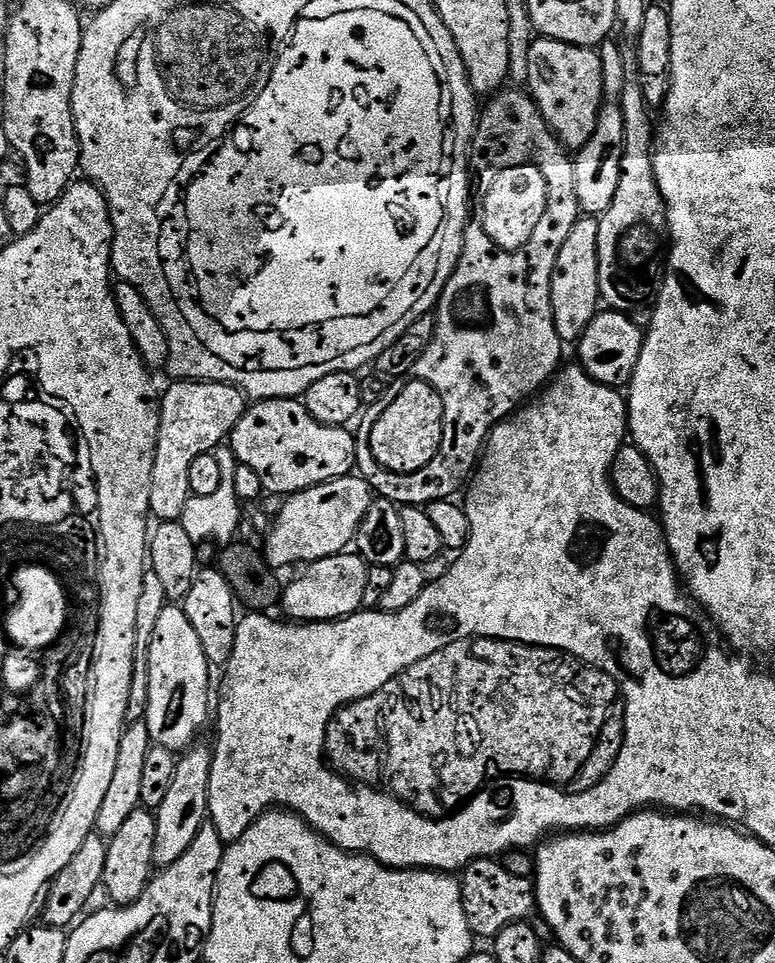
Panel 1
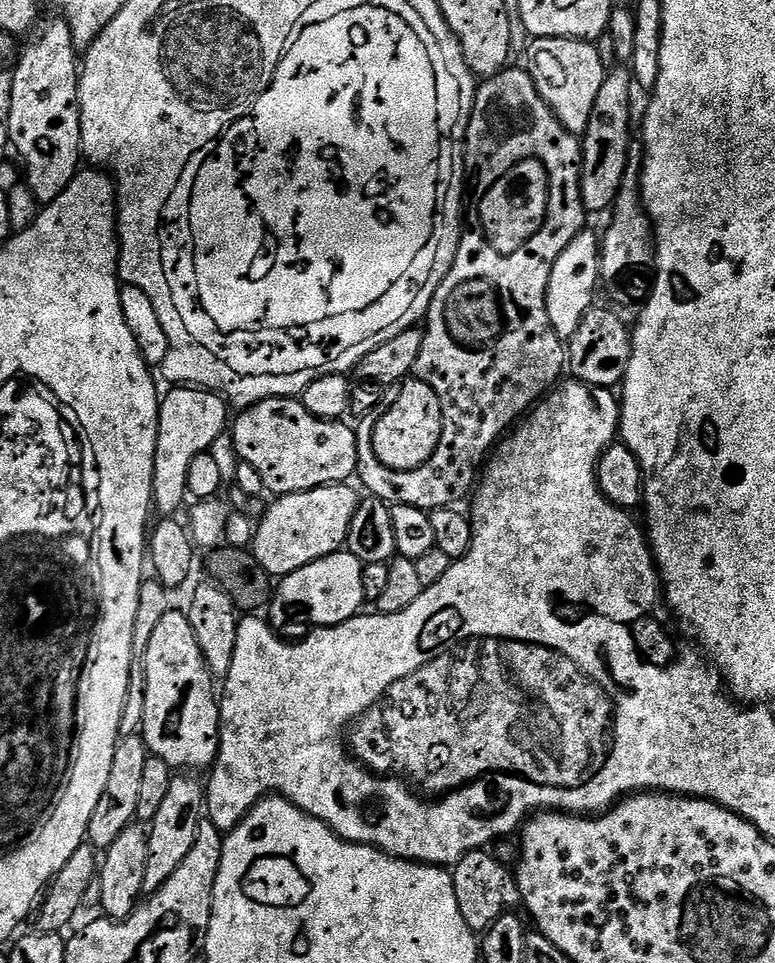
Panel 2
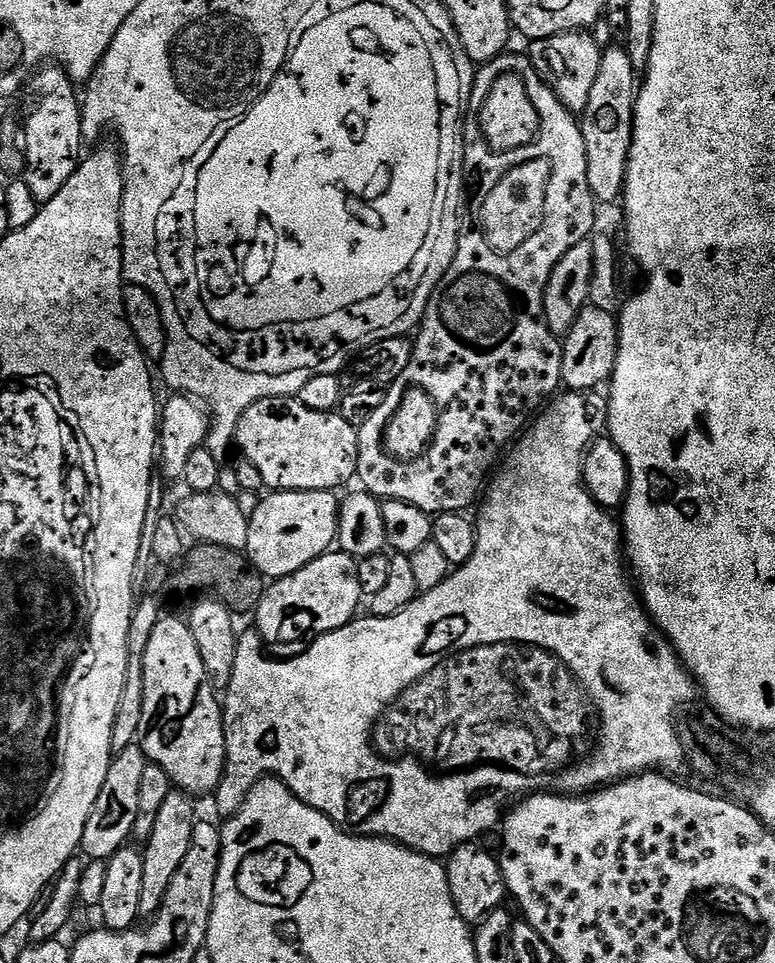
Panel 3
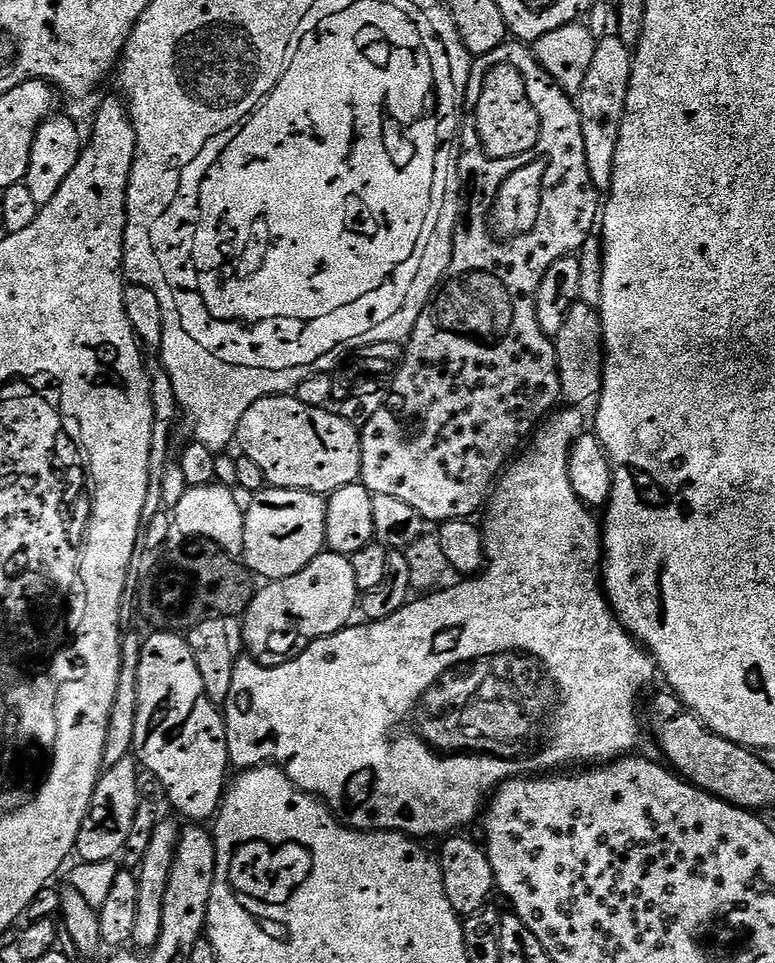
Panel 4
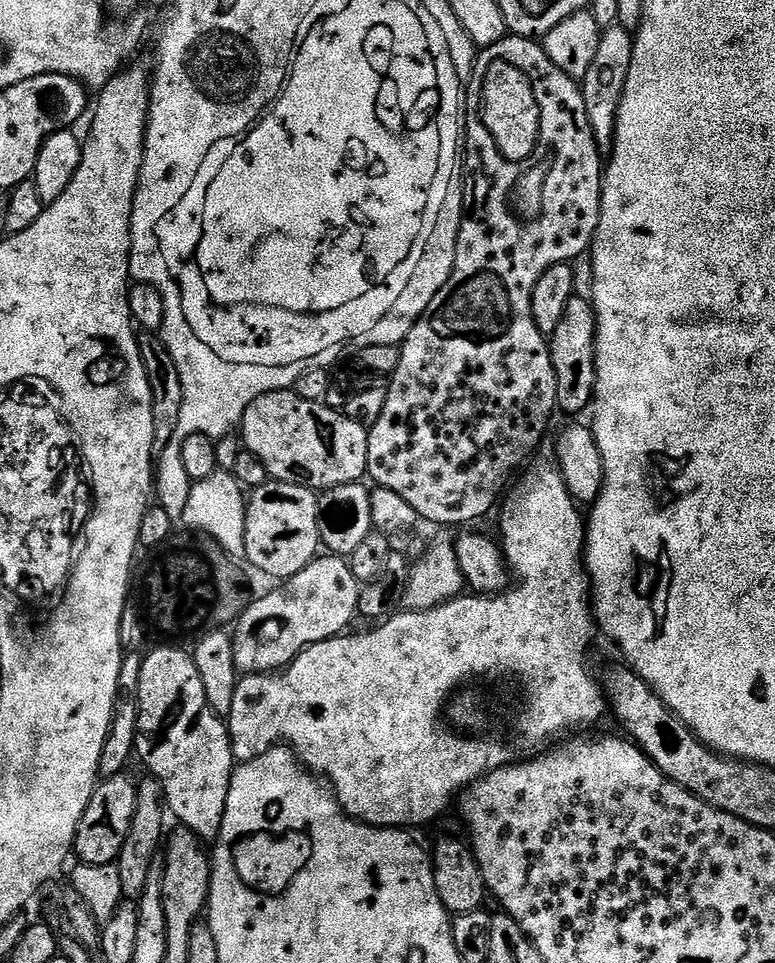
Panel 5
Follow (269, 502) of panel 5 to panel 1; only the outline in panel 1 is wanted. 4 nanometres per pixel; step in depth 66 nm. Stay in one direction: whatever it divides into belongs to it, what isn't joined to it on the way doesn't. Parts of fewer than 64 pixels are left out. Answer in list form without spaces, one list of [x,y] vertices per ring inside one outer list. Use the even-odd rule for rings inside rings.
[[[349,474],[307,488],[301,492],[294,492],[283,501],[284,504],[277,514],[276,520],[271,521],[267,529],[268,541],[262,544],[264,559],[273,569],[281,570],[287,564],[301,564],[307,566],[331,556],[341,555],[344,548],[353,543],[359,524],[366,518],[367,511],[374,499],[374,488],[367,484],[357,474]]]

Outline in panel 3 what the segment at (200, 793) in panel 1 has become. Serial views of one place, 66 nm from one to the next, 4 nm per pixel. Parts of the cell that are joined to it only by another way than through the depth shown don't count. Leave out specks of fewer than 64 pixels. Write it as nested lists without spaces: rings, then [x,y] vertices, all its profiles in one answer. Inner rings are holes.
[[[172,790],[167,793],[154,818],[154,830],[143,845],[144,861],[142,862],[142,906],[141,917],[155,917],[156,911],[166,898],[166,890],[170,890],[170,882],[174,882],[174,874],[178,874],[178,866],[182,866],[182,858],[190,850],[190,842],[194,838],[194,826],[198,819],[197,801],[189,793]]]

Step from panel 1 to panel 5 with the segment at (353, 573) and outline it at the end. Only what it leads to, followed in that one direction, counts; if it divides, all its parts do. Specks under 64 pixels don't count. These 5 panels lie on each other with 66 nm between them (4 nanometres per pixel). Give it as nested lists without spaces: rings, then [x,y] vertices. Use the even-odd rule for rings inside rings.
[[[331,554],[321,555],[307,564],[301,572],[276,587],[280,588],[266,593],[261,600],[253,599],[234,625],[232,642],[237,673],[272,674],[277,670],[287,669],[299,652],[312,644],[341,635],[347,629],[344,627],[352,619],[357,619],[362,585],[354,578],[352,565],[347,559]]]

